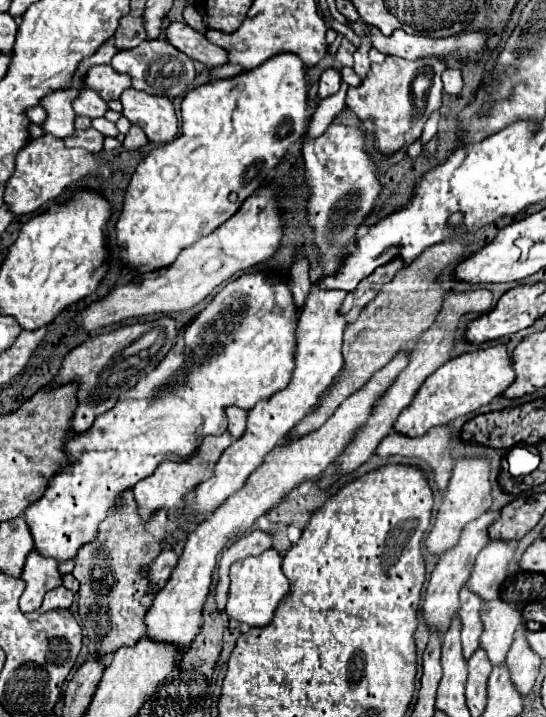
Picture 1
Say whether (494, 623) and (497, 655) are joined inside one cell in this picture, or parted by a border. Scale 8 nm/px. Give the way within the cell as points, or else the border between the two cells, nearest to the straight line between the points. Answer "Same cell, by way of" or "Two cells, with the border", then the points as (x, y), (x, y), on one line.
Same cell, by way of (498, 645)

